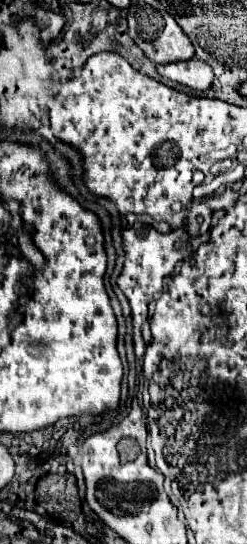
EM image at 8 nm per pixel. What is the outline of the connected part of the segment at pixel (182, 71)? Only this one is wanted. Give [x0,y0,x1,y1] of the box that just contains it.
[157,57,215,89]

